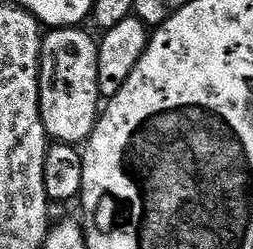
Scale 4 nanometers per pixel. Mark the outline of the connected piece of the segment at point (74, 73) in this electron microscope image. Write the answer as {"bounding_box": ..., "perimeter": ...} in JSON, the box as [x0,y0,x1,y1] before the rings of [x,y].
{"bounding_box":[40,27,100,145],"perimeter":[[[59,27],[45,32],[40,73],[40,113],[51,140],[82,145],[90,138],[100,114],[98,93],[98,43],[78,27]]]}

